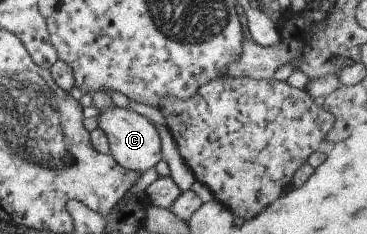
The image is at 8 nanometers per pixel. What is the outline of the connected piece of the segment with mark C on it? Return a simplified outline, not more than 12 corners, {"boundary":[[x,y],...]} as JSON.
{"boundary":[[127,108],[99,110],[97,128],[123,169],[142,174],[161,159],[158,133]]}

